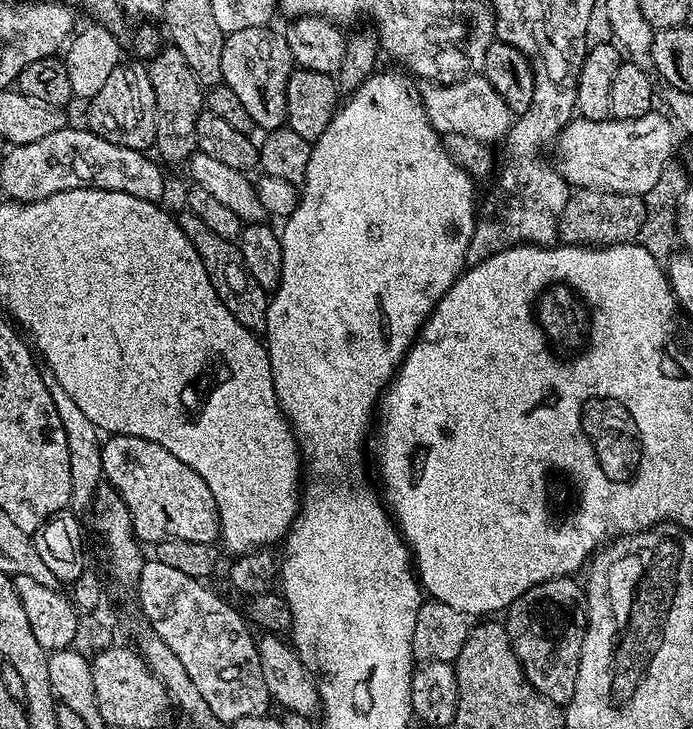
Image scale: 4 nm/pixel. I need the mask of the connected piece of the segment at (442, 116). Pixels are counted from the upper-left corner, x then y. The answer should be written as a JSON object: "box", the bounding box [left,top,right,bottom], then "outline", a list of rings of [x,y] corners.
{"box":[419,74,514,146],"outline":[[[482,74],[468,76],[456,84],[428,82],[423,87],[419,89],[419,93],[428,120],[441,134],[469,136],[492,146],[495,145],[495,140],[503,141],[513,126],[514,114],[510,106],[502,102],[502,94],[498,94],[498,90],[494,90],[494,86],[490,86],[490,82]]]}

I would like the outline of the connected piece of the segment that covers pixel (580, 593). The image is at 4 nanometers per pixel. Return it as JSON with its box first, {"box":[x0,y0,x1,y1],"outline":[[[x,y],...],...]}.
{"box":[506,574,588,706],"outline":[[[557,574],[552,580],[541,580],[526,594],[517,596],[513,604],[506,609],[506,627],[512,643],[514,654],[526,674],[526,678],[550,702],[567,706],[570,698],[574,698],[574,686],[578,686],[578,666],[582,658],[582,642],[584,632],[588,628],[588,601],[583,587],[575,584],[575,579],[564,574]]]}

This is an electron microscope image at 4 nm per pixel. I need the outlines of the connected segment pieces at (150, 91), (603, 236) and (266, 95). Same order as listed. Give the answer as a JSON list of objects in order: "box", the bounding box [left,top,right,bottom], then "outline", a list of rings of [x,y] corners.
[{"box":[87,62,156,150],"outline":[[[120,62],[102,85],[102,90],[87,101],[87,127],[94,134],[118,146],[148,150],[156,142],[156,107],[154,86],[150,86],[147,67],[143,63]]]},{"box":[556,188,646,246],"outline":[[[582,188],[569,195],[556,227],[556,235],[563,243],[577,246],[627,244],[639,237],[645,218],[646,206],[643,196]]]},{"box":[222,26,294,130],"outline":[[[265,26],[229,32],[224,37],[222,46],[223,83],[227,84],[242,106],[250,114],[253,125],[257,129],[271,130],[285,127],[288,118],[288,99],[286,86],[294,71],[294,61],[288,45],[287,35],[275,32],[275,27]]]}]

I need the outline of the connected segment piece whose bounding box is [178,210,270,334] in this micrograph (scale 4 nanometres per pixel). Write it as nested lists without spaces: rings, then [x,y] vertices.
[[[181,211],[178,216],[178,223],[181,230],[188,236],[188,240],[202,258],[202,266],[206,266],[206,274],[216,291],[216,297],[246,326],[246,330],[257,334],[263,333],[266,329],[266,314],[268,313],[269,293],[258,282],[254,282],[254,274],[246,266],[239,247],[233,241],[226,238],[218,238],[214,230],[206,227],[206,222],[198,218],[192,212]]]

